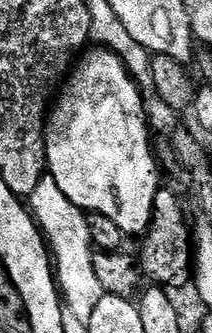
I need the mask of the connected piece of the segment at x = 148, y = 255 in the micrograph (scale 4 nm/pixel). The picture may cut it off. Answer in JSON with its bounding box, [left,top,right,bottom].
[137,187,193,288]

